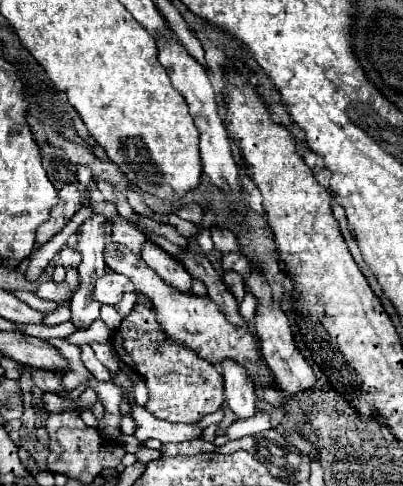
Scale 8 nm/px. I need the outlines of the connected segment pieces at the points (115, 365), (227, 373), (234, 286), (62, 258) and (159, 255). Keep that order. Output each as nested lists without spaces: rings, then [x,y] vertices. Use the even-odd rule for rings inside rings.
[[[91,344],[91,348],[93,348],[93,352],[97,354],[97,358],[99,358],[99,362],[109,370],[109,372],[119,372],[119,358],[117,358],[117,354],[113,354],[113,346],[111,344]]]
[[[225,358],[221,362],[221,370],[225,378],[225,400],[229,408],[237,414],[237,418],[253,416],[257,396],[253,378],[249,378],[247,368],[233,358]]]
[[[229,270],[229,272],[223,274],[223,282],[225,282],[227,290],[237,298],[237,302],[241,302],[241,300],[243,300],[243,294],[245,294],[243,276],[237,274],[237,272],[233,272],[233,270]]]
[[[63,246],[63,250],[59,252],[59,262],[65,266],[65,268],[77,268],[79,262],[81,262],[81,256],[77,254],[77,250],[69,248],[69,246]]]
[[[147,240],[145,246],[143,246],[141,256],[147,262],[147,266],[153,268],[161,276],[161,280],[165,284],[173,286],[179,292],[185,292],[185,290],[191,292],[191,282],[193,282],[191,274],[177,260],[173,260],[167,252],[163,252],[157,244]]]

